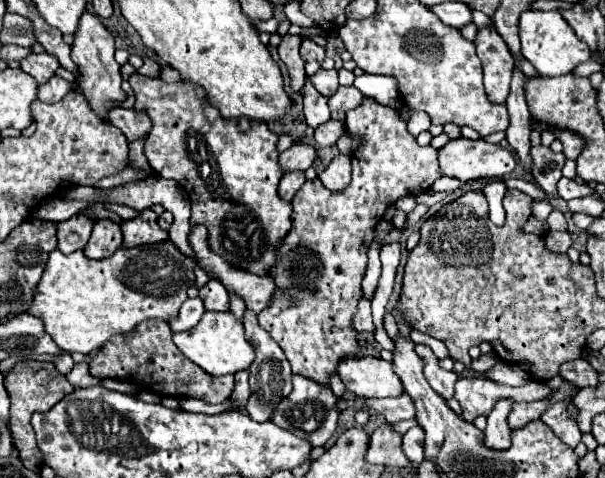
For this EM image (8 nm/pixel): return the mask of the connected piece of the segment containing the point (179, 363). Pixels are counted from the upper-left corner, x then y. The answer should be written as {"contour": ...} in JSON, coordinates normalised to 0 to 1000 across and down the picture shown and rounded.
{"contour":[[[248,667],[228,680],[221,701],[192,701],[169,726],[149,755],[149,785],[162,793],[198,793],[221,801],[228,814],[251,818],[264,831],[307,831],[331,835],[337,843],[370,843],[383,826],[387,785],[340,785],[331,768],[314,759],[284,718],[284,692],[268,667]]]}

